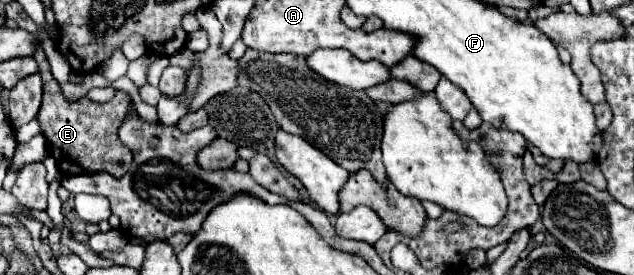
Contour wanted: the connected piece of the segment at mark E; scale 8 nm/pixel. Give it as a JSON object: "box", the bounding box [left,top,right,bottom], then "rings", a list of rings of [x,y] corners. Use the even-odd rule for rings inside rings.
{"box":[33,46,133,178],"rings":[[[39,46],[39,52],[33,56],[39,64],[39,74],[43,78],[43,104],[37,114],[37,120],[41,124],[41,132],[47,138],[49,154],[55,158],[57,168],[65,176],[83,176],[83,174],[97,174],[107,172],[115,178],[121,178],[131,162],[133,154],[131,150],[119,140],[117,130],[119,124],[123,124],[123,116],[129,108],[129,94],[123,90],[117,90],[115,96],[109,102],[91,102],[89,98],[81,98],[77,102],[67,102],[59,90],[57,80],[53,78],[49,70],[49,62],[45,58],[43,48]]]}

